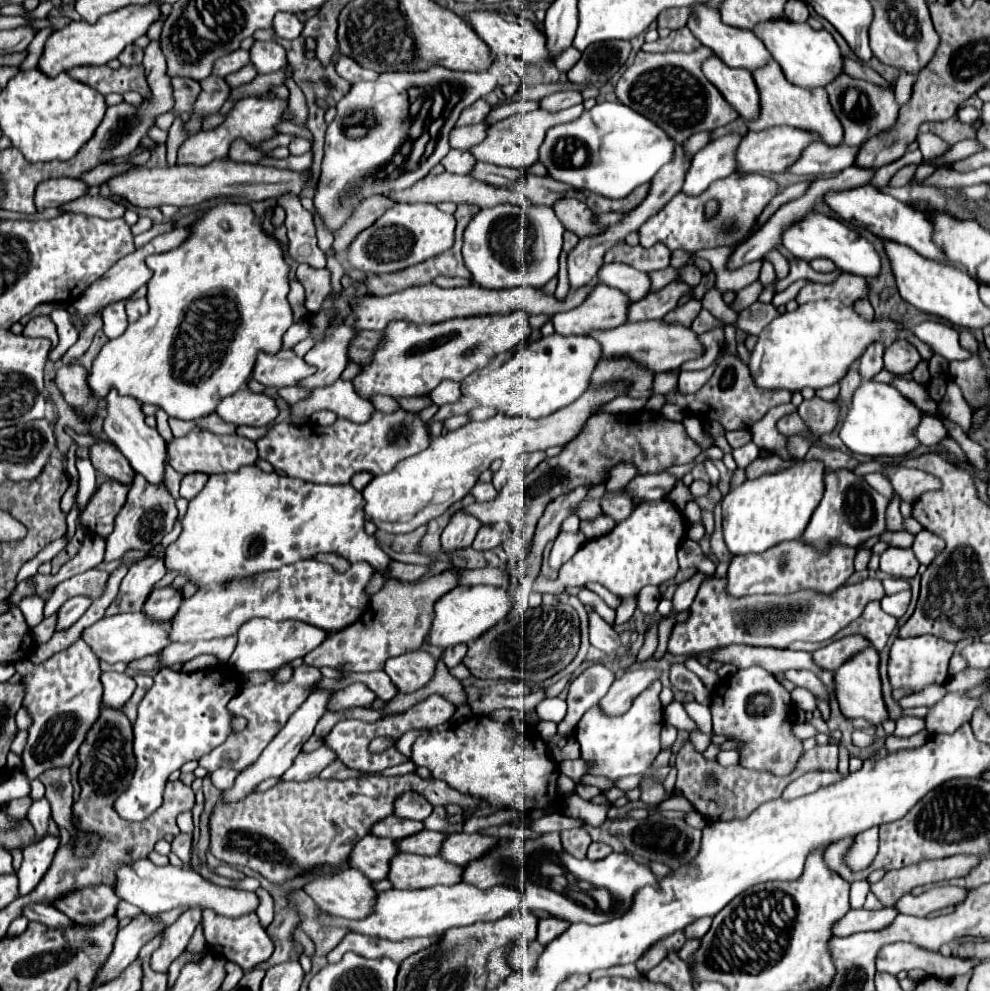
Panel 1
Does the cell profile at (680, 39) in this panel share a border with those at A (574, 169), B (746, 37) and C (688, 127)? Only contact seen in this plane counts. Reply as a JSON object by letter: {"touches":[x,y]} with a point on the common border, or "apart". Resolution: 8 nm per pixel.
{"A":"apart","B":{"touches":[693,34]},"C":{"touches":[671,50]}}

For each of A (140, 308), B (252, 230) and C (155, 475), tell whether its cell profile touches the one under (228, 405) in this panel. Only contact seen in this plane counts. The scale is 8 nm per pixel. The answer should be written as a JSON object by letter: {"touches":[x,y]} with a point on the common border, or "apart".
{"A":"apart","B":{"touches":[228,395]},"C":"apart"}

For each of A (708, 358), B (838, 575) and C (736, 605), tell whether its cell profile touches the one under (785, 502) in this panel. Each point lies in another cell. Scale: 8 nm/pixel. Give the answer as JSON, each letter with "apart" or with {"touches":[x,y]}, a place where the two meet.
{"A":"apart","B":{"touches":[766,548]},"C":"apart"}

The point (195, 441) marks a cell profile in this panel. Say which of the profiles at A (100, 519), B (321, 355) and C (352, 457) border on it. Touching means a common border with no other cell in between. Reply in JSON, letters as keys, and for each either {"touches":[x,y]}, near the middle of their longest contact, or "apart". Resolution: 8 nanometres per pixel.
{"A":"apart","B":"apart","C":{"touches":[256,449]}}

